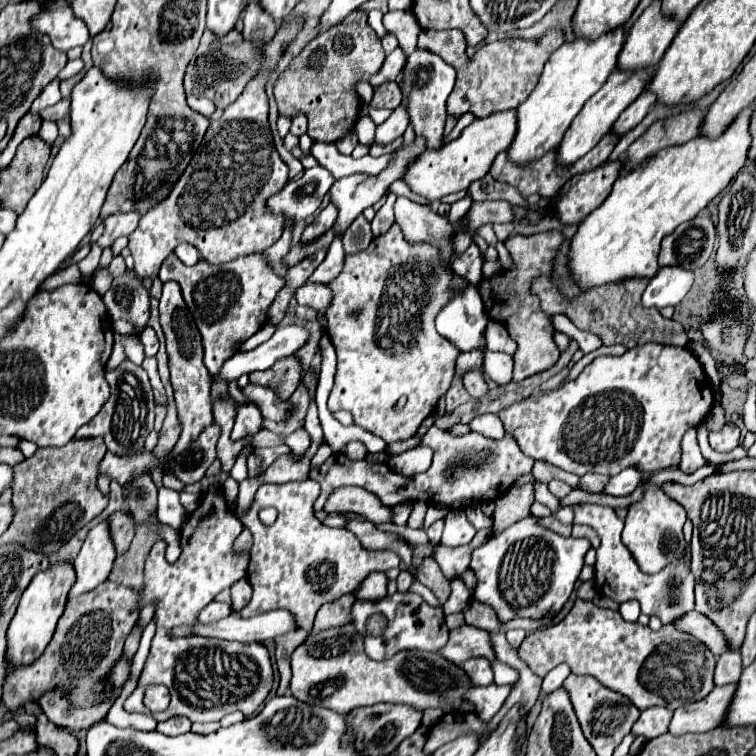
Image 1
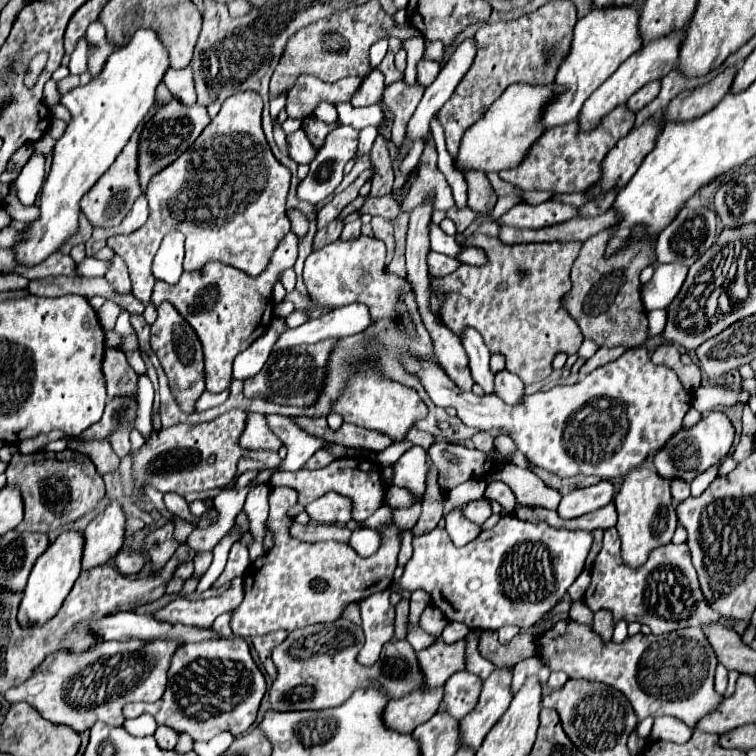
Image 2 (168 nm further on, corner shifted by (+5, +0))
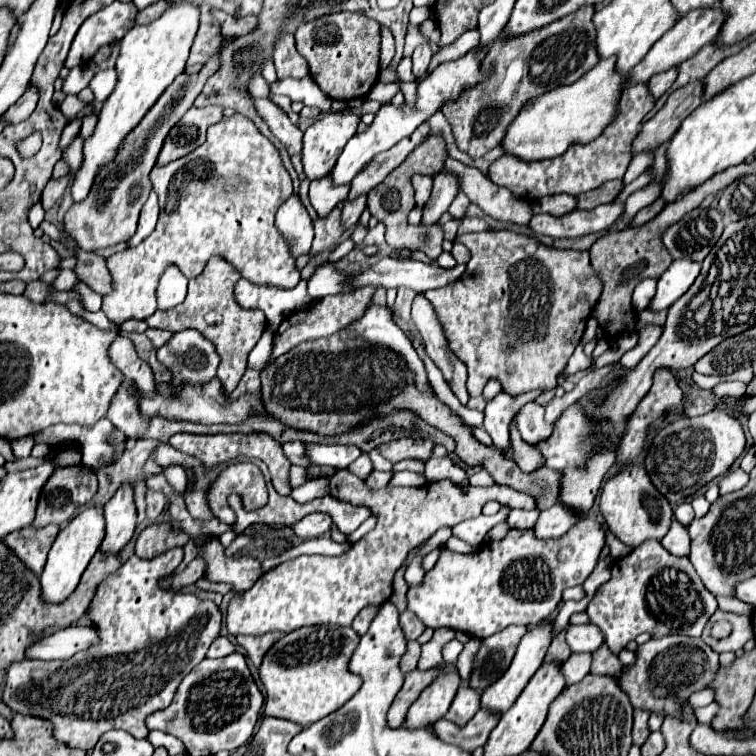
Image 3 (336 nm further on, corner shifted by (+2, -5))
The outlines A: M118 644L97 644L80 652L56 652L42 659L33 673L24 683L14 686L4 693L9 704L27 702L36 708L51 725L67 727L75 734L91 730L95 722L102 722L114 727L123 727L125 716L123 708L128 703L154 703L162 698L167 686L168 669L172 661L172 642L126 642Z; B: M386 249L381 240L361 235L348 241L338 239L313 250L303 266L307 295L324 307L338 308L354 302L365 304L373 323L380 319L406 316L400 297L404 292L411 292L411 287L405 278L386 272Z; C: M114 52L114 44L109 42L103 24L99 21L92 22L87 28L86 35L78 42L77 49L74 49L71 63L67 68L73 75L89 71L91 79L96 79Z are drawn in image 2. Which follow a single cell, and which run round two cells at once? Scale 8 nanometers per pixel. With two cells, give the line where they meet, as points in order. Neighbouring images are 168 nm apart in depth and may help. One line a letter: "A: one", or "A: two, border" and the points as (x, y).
A: one
B: one
C: two, border (83, 38), (87, 49), (87, 70)

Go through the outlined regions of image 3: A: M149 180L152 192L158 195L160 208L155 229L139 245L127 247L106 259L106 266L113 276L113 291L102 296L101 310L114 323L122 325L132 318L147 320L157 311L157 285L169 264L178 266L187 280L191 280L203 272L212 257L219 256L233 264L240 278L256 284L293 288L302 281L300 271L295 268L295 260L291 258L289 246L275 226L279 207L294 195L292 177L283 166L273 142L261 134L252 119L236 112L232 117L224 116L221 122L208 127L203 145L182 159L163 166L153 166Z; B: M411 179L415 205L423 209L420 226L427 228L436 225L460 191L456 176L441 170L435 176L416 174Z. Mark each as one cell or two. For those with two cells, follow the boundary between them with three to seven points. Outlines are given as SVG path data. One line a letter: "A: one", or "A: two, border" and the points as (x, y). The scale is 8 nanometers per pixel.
A: one
B: two, border (433, 176), (430, 194), (422, 208)

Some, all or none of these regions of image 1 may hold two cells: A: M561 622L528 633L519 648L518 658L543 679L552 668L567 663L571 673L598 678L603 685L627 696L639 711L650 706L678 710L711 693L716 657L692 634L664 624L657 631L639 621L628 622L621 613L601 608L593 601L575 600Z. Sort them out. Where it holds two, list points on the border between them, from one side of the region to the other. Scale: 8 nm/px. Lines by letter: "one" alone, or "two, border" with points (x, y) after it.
A: one

